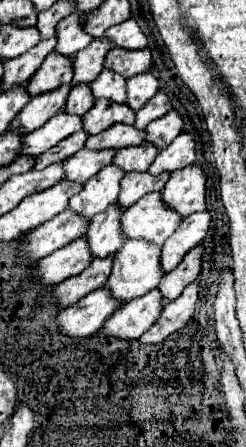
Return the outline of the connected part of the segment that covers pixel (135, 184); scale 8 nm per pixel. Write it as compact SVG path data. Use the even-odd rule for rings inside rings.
M132 173L132 175L124 175L120 181L120 195L116 199L116 205L126 211L128 207L132 207L138 199L142 199L144 195L152 193L152 191L162 191L164 183L168 181L170 175L148 175L148 173Z

